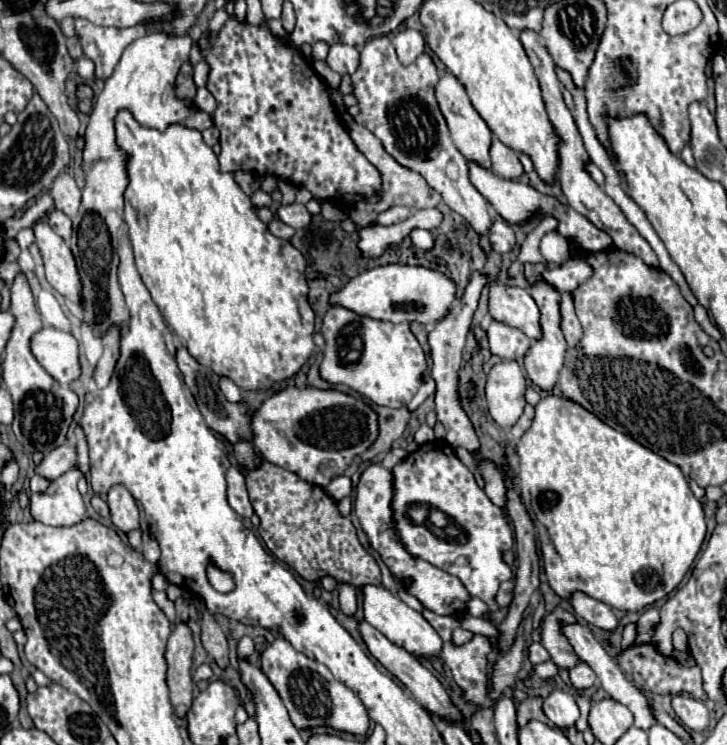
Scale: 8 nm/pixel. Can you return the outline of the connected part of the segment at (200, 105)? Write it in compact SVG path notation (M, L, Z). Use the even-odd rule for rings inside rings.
M199 88L197 90L197 96L193 100L193 106L197 110L203 110L207 114L213 114L213 110L215 110L215 98L211 96L211 92L207 88Z

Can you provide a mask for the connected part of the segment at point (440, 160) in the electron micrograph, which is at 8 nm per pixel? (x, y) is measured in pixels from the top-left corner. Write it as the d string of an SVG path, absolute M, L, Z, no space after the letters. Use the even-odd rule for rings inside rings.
M377 36L365 44L361 64L351 78L353 94L361 108L355 122L371 130L401 166L419 172L427 184L443 196L443 202L469 222L469 226L479 234L479 246L489 254L491 246L487 232L491 228L491 216L487 200L471 184L467 160L451 142L449 128L435 100L435 82L439 76L431 56L423 52L413 64L403 66L391 40L387 36Z

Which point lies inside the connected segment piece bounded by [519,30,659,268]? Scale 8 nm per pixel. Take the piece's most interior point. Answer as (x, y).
(581, 193)

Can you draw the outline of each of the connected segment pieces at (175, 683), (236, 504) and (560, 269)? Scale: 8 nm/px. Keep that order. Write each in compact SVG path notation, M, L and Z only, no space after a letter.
M177 624L167 642L167 684L171 692L171 704L175 714L183 718L193 702L193 678L191 678L191 658L193 658L193 634L187 624Z
M231 466L227 472L225 472L225 478L227 478L227 500L229 500L229 506L243 518L251 518L253 516L253 506L249 502L249 496L247 496L247 488L245 488L245 478L243 474L239 472L237 466Z
M569 258L561 266L547 264L547 270L543 272L543 280L551 286L555 286L559 292L573 292L581 282L593 276L593 268L585 258Z

